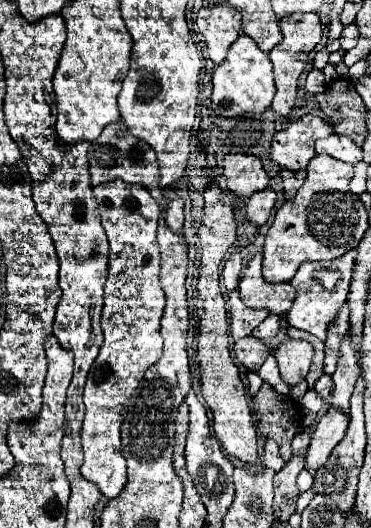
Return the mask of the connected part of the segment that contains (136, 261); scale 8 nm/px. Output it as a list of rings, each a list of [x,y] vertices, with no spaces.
[[[99,184],[93,188],[93,194],[99,204],[101,222],[111,250],[101,316],[105,342],[89,370],[83,392],[85,420],[81,442],[85,460],[81,474],[95,482],[103,496],[117,498],[127,484],[127,466],[121,454],[119,430],[127,416],[133,390],[139,386],[151,364],[157,362],[163,348],[159,320],[165,306],[165,294],[159,284],[159,246],[155,238],[161,212],[143,186]]]

